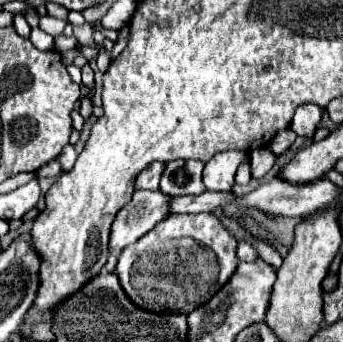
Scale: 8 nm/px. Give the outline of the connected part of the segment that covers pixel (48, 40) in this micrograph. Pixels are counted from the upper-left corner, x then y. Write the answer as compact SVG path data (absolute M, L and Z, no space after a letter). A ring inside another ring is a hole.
M33 29L29 39L41 51L55 51L55 39L51 35L47 35L45 31L41 31L41 29Z

